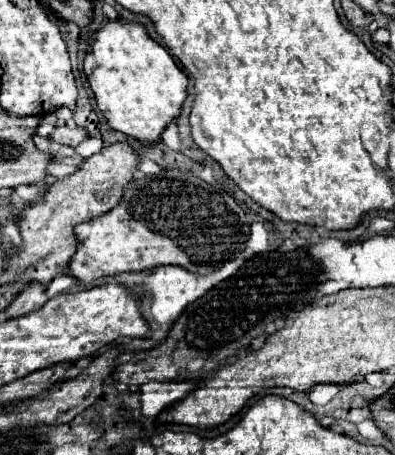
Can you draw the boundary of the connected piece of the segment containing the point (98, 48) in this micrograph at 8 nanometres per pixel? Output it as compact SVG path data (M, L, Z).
M106 19L86 49L84 73L108 125L142 143L160 141L166 123L178 117L186 99L188 77L176 67L168 51L148 35L146 25L140 21Z

